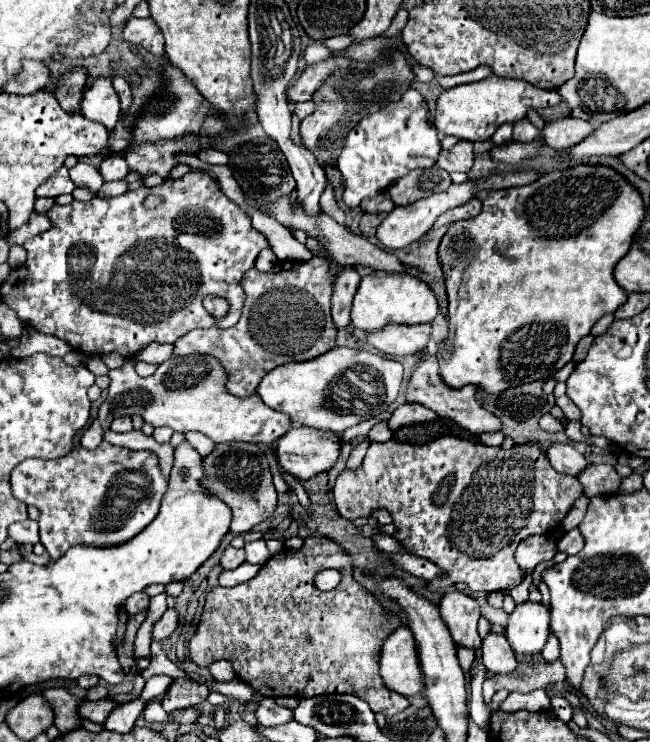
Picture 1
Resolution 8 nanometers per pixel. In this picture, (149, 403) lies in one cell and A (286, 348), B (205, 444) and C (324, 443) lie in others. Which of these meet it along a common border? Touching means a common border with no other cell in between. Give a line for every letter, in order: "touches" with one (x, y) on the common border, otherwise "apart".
A: touches (222, 367)
B: touches (203, 434)
C: touches (283, 435)

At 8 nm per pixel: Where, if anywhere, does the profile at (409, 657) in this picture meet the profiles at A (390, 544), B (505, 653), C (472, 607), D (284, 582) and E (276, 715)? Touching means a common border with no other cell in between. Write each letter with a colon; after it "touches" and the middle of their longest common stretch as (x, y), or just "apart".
A: apart
B: apart
C: apart
D: touches (379, 668)
E: apart

